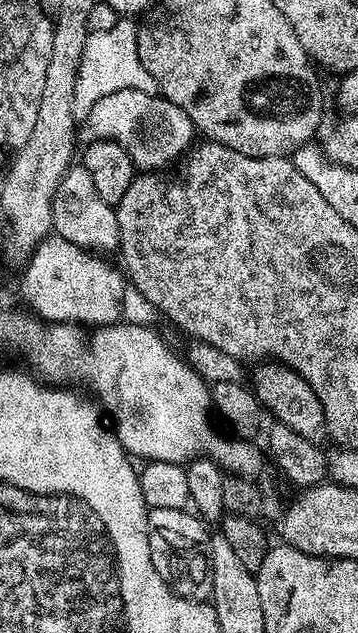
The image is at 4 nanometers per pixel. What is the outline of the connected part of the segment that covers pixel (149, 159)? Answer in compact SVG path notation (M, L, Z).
M121 89L101 97L86 115L85 124L88 140L117 141L117 145L129 153L136 169L143 173L159 173L170 163L178 164L197 139L187 112L158 93L139 92L137 89Z

